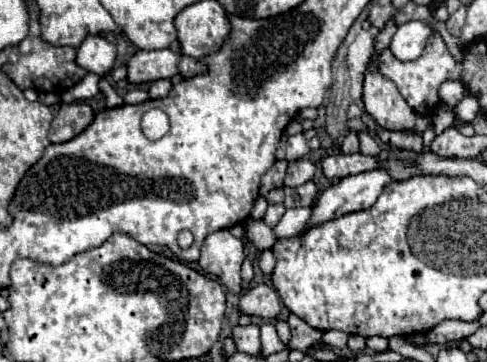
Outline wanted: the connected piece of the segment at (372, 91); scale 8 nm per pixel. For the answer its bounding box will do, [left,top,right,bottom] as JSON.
[363,18,431,132]

